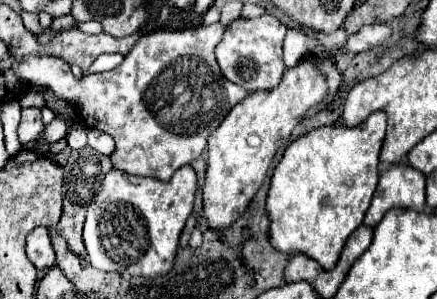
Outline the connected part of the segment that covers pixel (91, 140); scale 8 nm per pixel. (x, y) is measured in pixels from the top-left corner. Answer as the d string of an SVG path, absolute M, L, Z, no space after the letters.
M89 128L87 133L88 145L106 156L114 153L114 139L107 133Z

